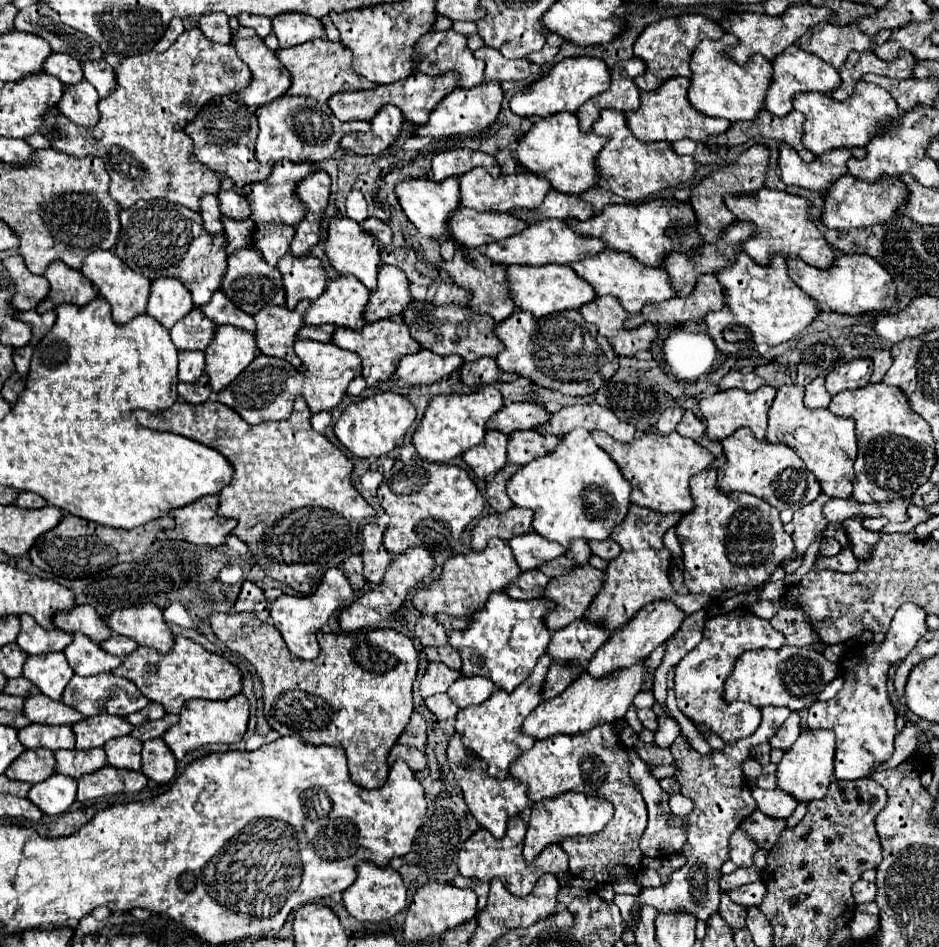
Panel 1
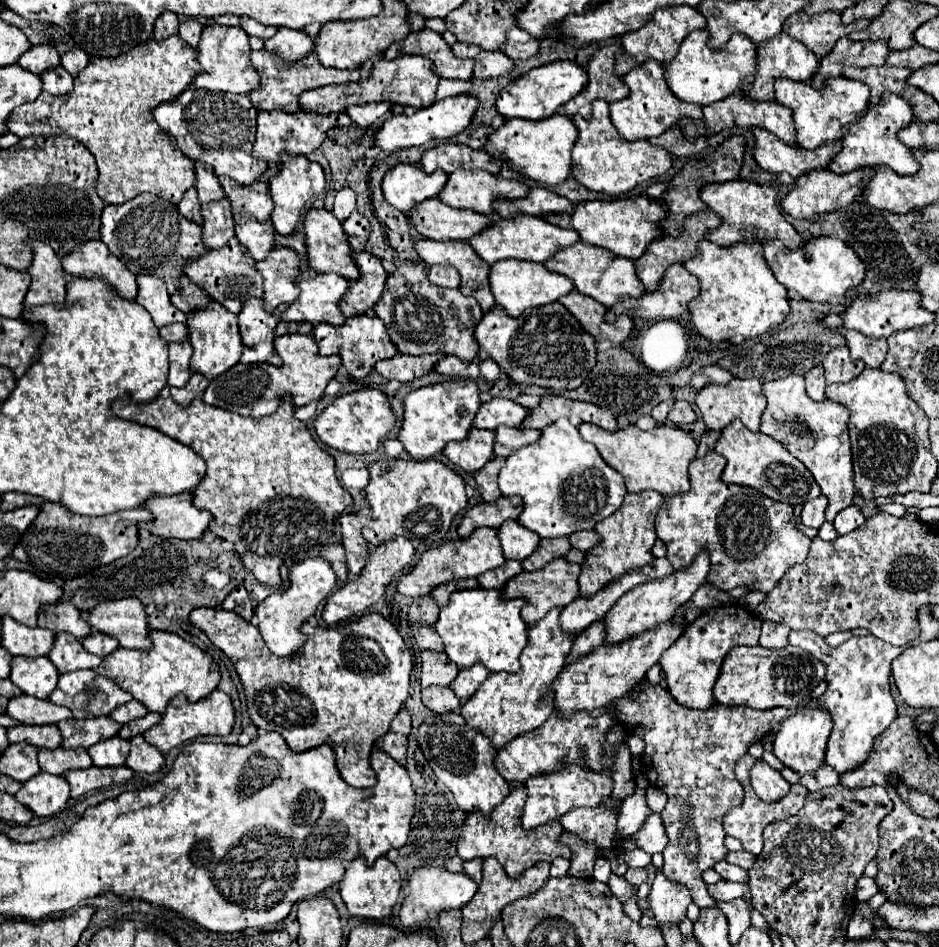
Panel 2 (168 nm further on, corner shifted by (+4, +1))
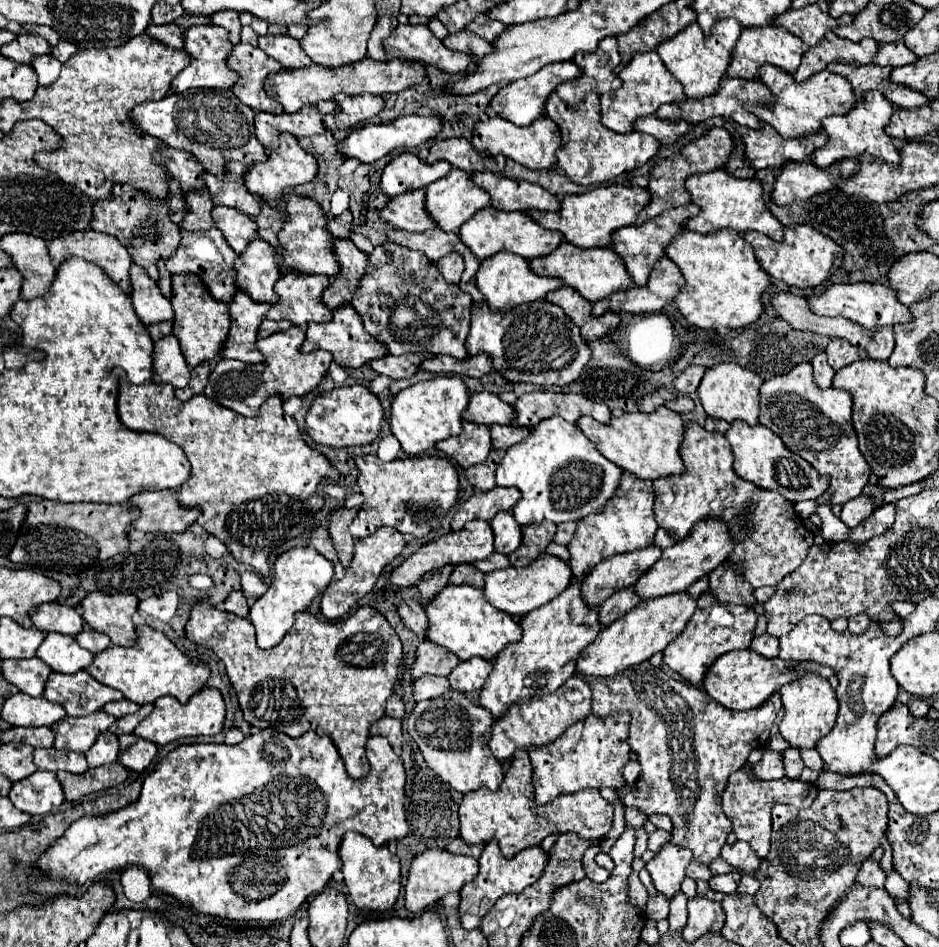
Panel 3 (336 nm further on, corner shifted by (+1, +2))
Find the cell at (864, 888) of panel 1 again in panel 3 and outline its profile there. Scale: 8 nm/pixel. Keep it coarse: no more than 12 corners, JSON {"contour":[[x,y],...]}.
{"contour":[[878,861],[862,863],[856,881],[884,887],[886,875]]}

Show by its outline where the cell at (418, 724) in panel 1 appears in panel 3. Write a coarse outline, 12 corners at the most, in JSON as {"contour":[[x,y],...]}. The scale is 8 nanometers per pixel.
{"contour":[[398,695],[386,703],[386,715],[404,717],[404,703]]}

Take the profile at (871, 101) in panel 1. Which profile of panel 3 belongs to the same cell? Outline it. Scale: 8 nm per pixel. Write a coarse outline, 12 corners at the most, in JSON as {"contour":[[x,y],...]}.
{"contour":[[766,65],[776,99],[752,107],[786,139],[820,133],[824,117],[856,105],[850,81],[820,71],[804,83]]}

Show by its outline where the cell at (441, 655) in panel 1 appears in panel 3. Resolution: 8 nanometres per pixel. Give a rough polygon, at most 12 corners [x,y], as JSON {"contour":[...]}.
{"contour":[[414,599],[398,607],[402,621],[422,639],[428,633],[424,607]]}

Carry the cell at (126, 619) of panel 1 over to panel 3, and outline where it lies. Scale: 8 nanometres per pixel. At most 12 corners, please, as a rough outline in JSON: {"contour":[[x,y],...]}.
{"contour":[[130,593],[88,595],[82,617],[114,645],[138,643]]}

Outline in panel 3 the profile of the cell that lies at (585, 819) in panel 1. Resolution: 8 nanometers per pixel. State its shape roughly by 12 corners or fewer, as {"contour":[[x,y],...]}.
{"contour":[[630,715],[590,717],[532,751],[536,805],[626,785]]}

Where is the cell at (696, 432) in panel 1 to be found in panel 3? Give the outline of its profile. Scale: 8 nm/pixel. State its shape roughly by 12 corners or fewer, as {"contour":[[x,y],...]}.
{"contour":[[682,395],[666,407],[676,413],[694,411],[694,401]]}

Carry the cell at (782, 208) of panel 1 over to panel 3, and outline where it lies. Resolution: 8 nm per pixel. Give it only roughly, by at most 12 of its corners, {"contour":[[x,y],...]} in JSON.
{"contour":[[724,169],[688,177],[700,215],[690,231],[760,231],[780,241],[782,223],[758,179]]}

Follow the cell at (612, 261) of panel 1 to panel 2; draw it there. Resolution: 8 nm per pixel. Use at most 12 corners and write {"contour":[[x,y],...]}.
{"contour":[[577,242],[545,262],[607,308],[645,292],[631,260]]}

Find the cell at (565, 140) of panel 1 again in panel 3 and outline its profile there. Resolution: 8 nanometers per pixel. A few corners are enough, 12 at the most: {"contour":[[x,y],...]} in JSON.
{"contour":[[546,115],[528,127],[488,117],[474,149],[534,171],[552,169],[560,127]]}

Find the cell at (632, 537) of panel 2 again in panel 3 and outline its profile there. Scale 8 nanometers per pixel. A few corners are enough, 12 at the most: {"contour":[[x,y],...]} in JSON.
{"contour":[[624,473],[604,513],[568,543],[574,577],[648,547],[658,529],[652,481]]}

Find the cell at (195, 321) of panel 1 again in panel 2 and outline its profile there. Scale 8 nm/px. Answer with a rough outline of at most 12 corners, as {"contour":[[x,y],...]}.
{"contour":[[179,322],[163,326],[165,342],[185,342],[187,326]]}

